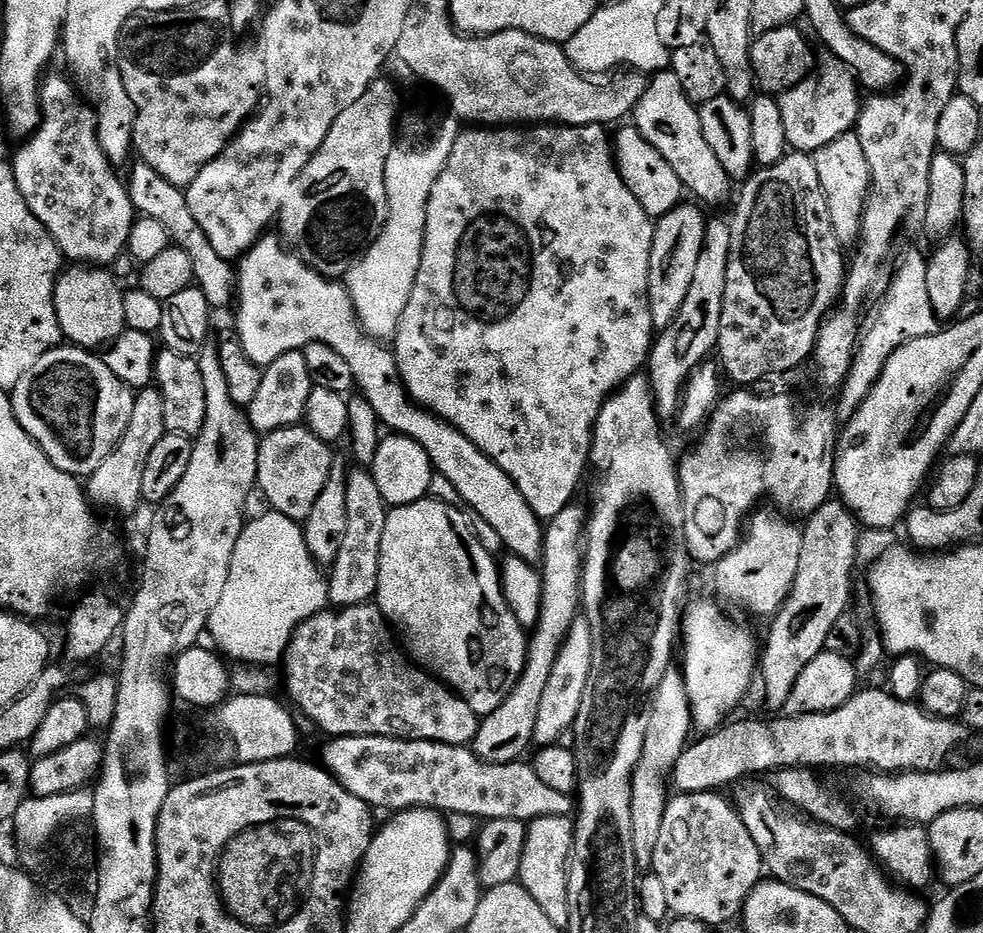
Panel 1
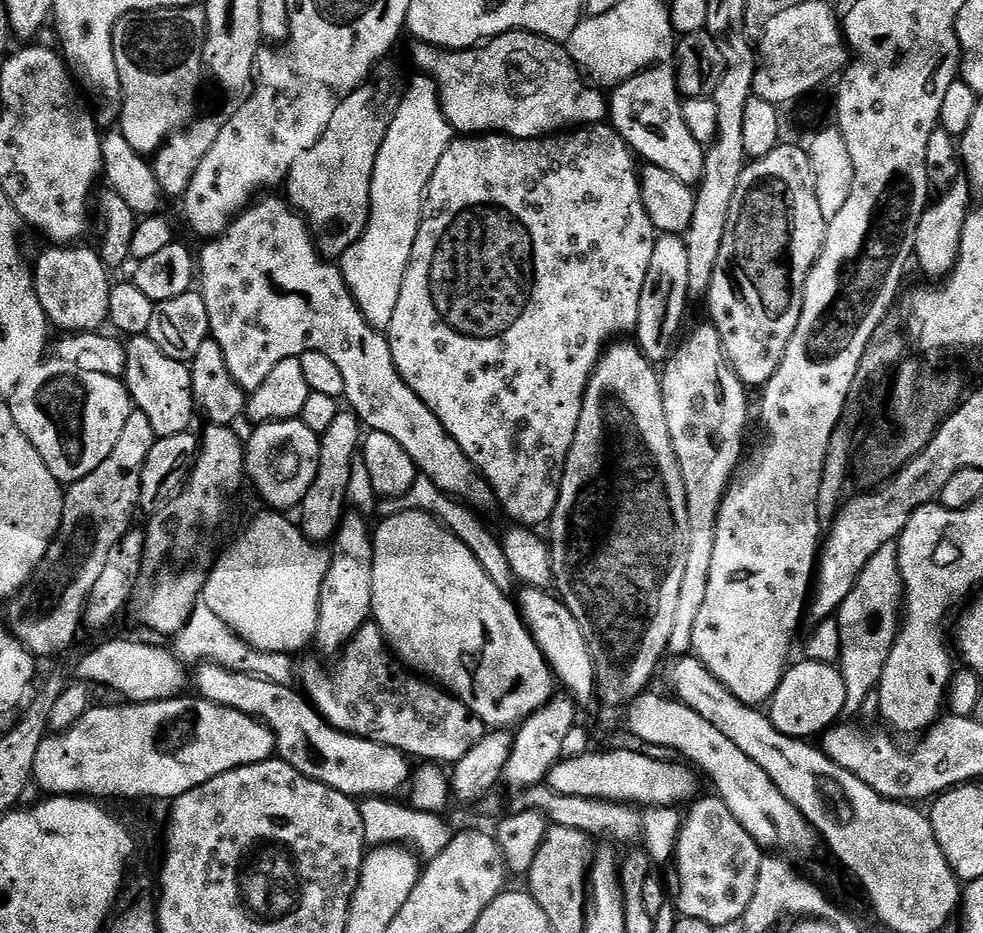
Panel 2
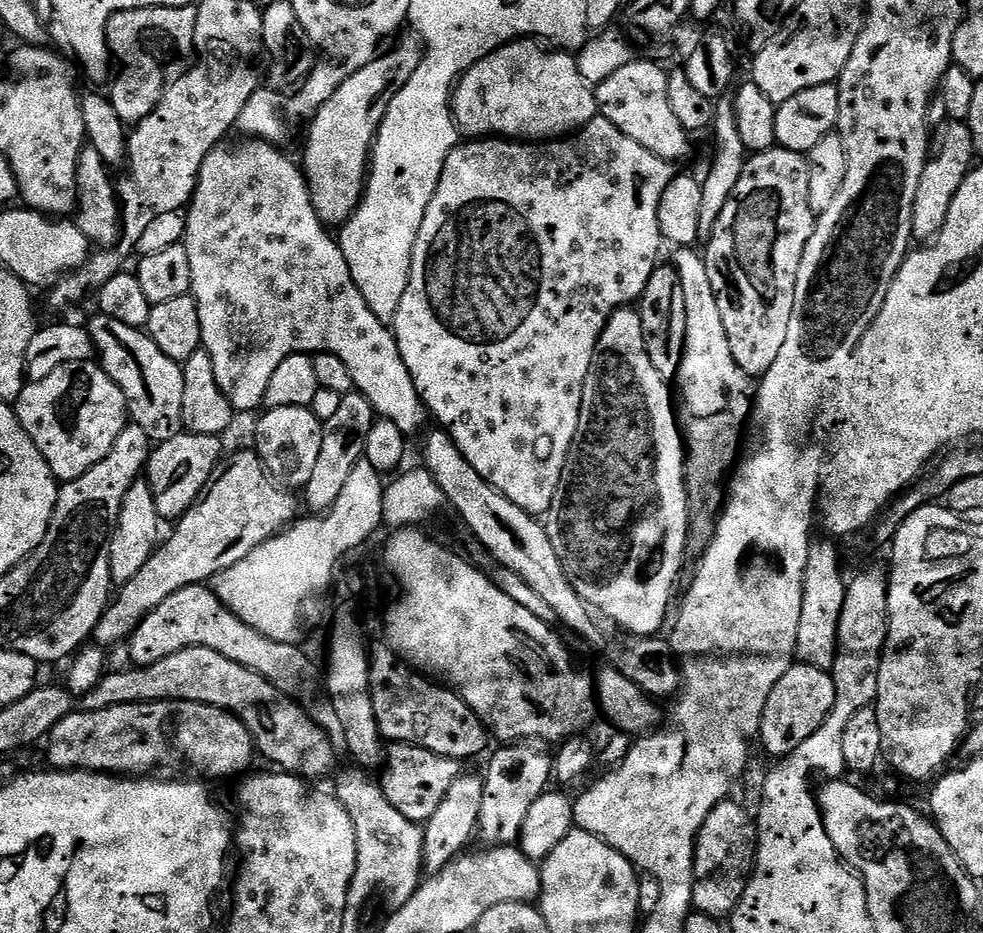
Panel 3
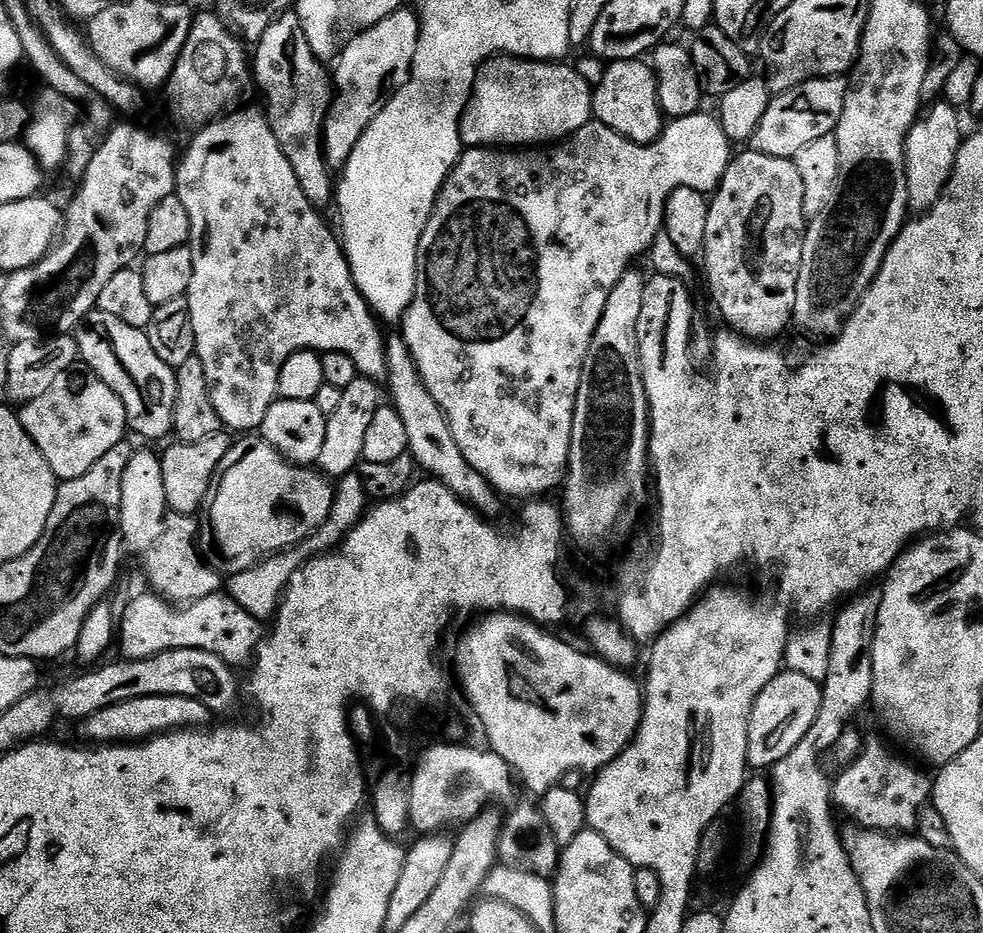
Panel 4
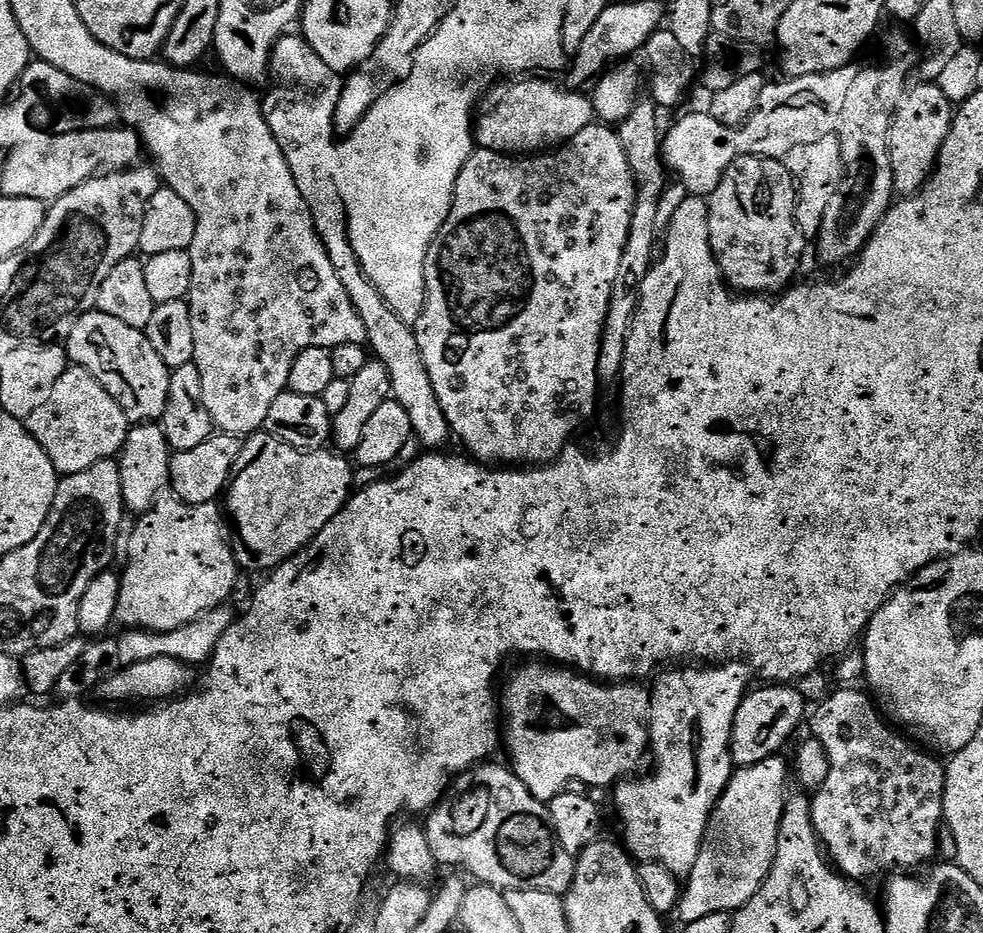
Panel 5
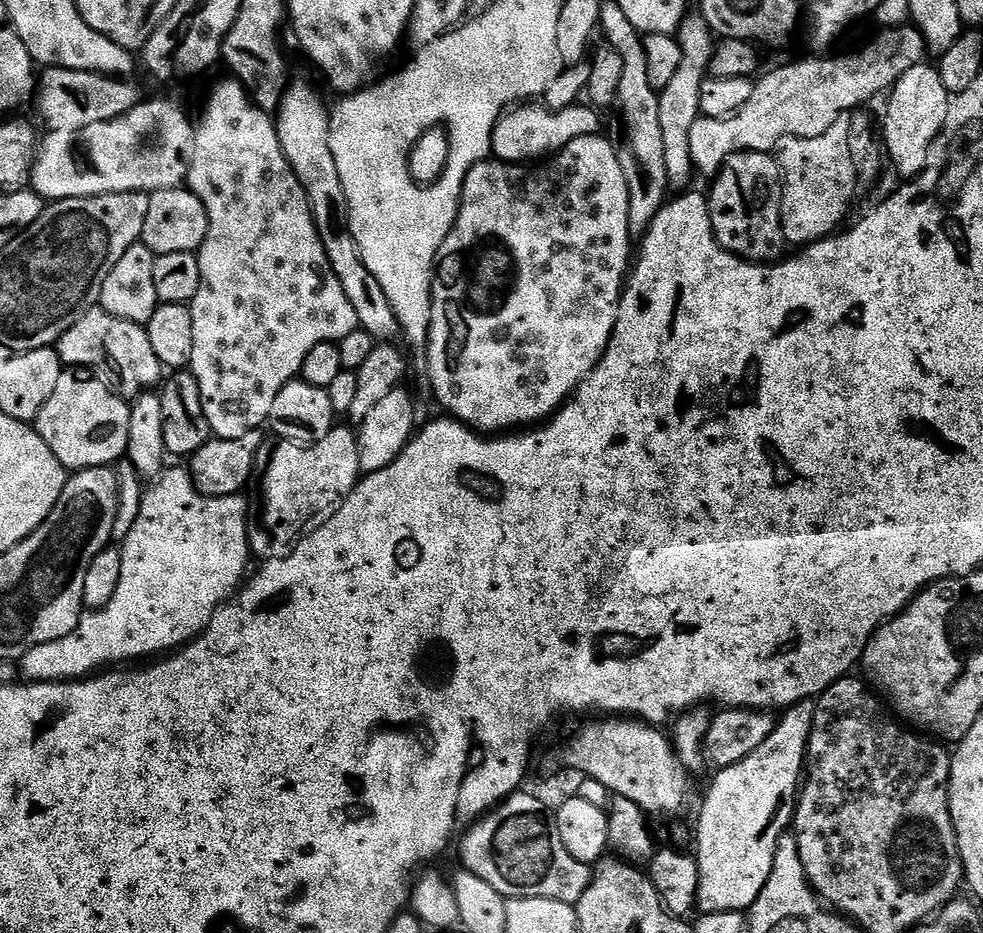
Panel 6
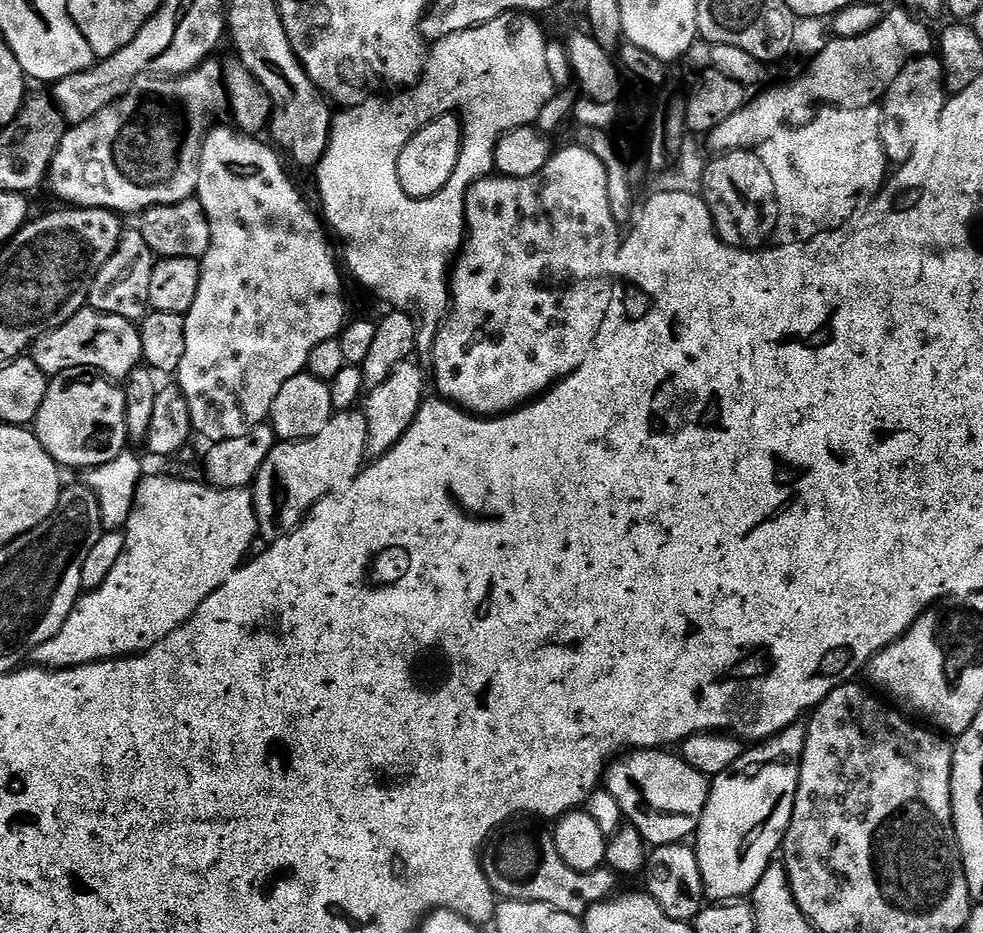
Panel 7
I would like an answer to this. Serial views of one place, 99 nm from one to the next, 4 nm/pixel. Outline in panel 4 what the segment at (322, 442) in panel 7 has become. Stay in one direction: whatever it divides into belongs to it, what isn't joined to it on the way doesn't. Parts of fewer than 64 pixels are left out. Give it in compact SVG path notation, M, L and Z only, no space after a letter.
M248 434L237 439L226 458L222 458L218 479L208 492L204 521L201 519L198 524L198 536L207 563L231 578L239 572L249 571L269 557L281 555L314 535L327 522L336 491L333 481L323 472L312 466L290 463L281 452L274 450L274 446L270 446L270 442L264 440L263 435Z

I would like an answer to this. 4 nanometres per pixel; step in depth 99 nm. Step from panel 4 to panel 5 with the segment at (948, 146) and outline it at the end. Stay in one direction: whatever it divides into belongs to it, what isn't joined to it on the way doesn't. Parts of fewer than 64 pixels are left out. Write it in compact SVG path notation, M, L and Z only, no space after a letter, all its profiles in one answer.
M917 82L909 87L904 100L892 119L888 135L890 162L894 170L894 186L901 197L907 198L921 192L924 183L936 170L936 159L950 134L954 105L935 82Z

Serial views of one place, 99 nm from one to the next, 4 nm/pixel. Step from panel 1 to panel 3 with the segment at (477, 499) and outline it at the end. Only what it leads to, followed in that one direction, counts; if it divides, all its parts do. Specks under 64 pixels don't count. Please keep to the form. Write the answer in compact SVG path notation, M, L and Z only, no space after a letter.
M248 138L240 143L244 144L238 145L237 148L218 146L208 155L206 162L202 162L202 170L192 195L192 202L186 209L188 221L182 241L186 254L190 254L190 278L192 279L190 294L196 299L198 306L200 343L203 351L210 354L210 362L214 362L214 378L218 378L218 386L222 390L222 394L226 394L226 398L237 413L252 412L256 407L259 409L263 405L266 386L270 386L270 378L274 375L274 370L278 370L278 366L282 366L282 362L286 362L286 358L299 352L334 354L334 358L342 358L346 370L350 370L353 389L361 392L368 399L377 417L380 420L388 420L403 432L405 437L412 438L412 435L423 426L424 420L426 421L424 404L410 378L410 370L406 370L406 362L402 362L402 354L398 350L398 342L393 329L378 319L374 310L370 310L370 306L366 306L366 298L362 298L362 294L350 274L350 266L342 254L339 243L334 239L333 233L332 236L328 233L331 231L318 218L312 205L312 196L308 193L308 181L305 180L303 171L297 165L295 168L280 153L279 147L255 138Z

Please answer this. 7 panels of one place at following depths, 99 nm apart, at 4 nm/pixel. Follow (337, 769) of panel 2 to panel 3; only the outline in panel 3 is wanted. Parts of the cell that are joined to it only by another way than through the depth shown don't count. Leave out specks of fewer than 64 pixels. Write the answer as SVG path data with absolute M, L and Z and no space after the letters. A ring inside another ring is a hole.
M188 648L181 652L170 654L152 665L144 667L129 667L129 672L109 671L103 680L94 686L90 694L83 696L83 711L106 710L110 706L119 704L155 704L157 700L189 700L199 704L209 704L215 708L221 708L224 712L230 712L239 718L246 726L246 730L252 736L255 751L260 752L268 760L273 760L277 769L289 774L295 774L301 778L308 776L328 776L335 773L338 753L332 748L327 734L316 725L307 711L287 691L278 689L260 673L223 657L222 654L206 648ZM393 743L386 752L386 766L382 787L386 798L398 810L398 814L406 814L418 825L423 825L442 806L442 798L446 798L446 790L454 786L456 779L462 774L461 761L452 760L448 756L435 756L430 750L419 744Z

